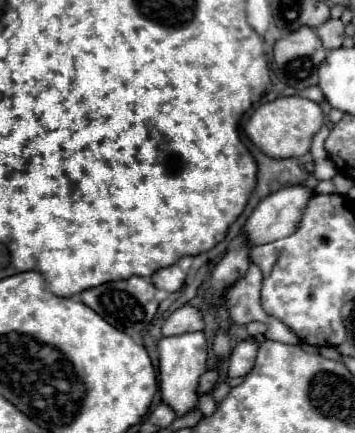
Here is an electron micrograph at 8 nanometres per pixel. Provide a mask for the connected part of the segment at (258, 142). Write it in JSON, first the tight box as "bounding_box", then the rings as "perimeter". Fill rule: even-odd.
{"bounding_box":[244,97,324,159],"perimeter":[[[278,97],[270,103],[260,105],[248,123],[244,125],[246,137],[268,157],[272,159],[288,159],[302,157],[310,151],[312,137],[320,131],[324,123],[324,115],[318,103],[304,97]]]}

